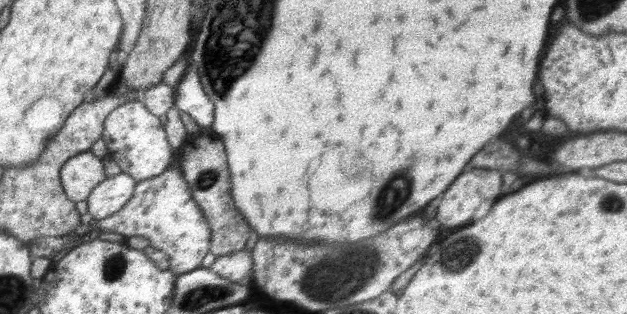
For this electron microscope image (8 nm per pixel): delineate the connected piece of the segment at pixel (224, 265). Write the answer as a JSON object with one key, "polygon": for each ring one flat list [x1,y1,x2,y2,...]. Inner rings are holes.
{"polygon":[[243,249,217,257,209,268,214,274,222,276,224,280,232,280,232,282,242,283,242,286,245,286,253,283,251,256,251,252]]}

